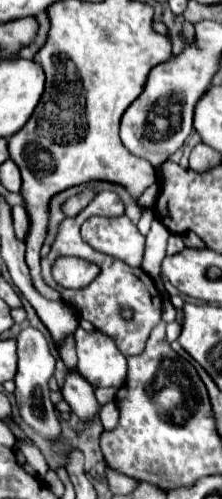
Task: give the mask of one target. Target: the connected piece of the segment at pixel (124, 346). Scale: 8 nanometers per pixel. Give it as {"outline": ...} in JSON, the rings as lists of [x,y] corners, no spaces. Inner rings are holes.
{"outline":[[[103,191],[99,193],[77,217],[73,219],[63,219],[59,223],[59,229],[57,229],[57,237],[53,241],[53,247],[49,251],[49,255],[45,259],[41,259],[41,273],[43,273],[43,279],[49,287],[57,289],[61,293],[61,299],[69,305],[75,307],[75,311],[79,313],[81,319],[93,323],[95,329],[99,329],[101,333],[109,335],[117,349],[129,357],[129,355],[139,355],[143,349],[145,349],[145,341],[151,333],[151,329],[161,321],[161,293],[157,291],[155,283],[151,277],[147,277],[143,271],[139,269],[133,269],[129,267],[127,263],[111,257],[111,255],[103,255],[99,251],[95,251],[93,247],[89,247],[87,243],[83,243],[81,235],[79,235],[79,229],[81,229],[81,223],[93,215],[101,215],[101,217],[117,217],[125,211],[125,203],[121,201],[121,197],[115,193],[115,191]],[[61,255],[73,255],[73,257],[85,257],[93,263],[97,263],[101,267],[101,273],[83,289],[65,289],[61,285],[57,285],[51,277],[51,265],[57,257]],[[129,309],[133,315],[127,319],[123,317],[123,311]]]}

